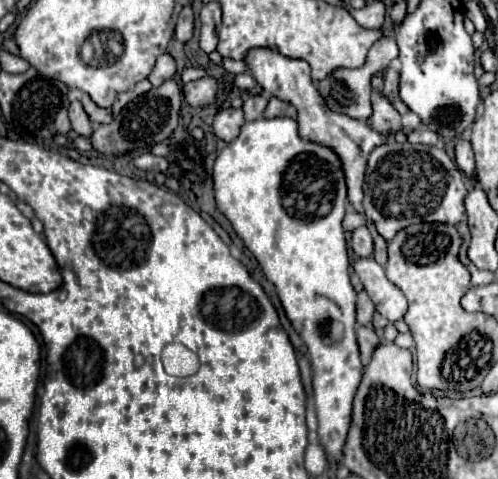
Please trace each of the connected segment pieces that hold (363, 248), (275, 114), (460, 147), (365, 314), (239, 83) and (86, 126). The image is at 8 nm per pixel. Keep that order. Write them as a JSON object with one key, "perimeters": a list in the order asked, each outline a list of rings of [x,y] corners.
{"perimeters":[[[[365,226],[355,228],[351,232],[351,248],[361,258],[369,256],[373,252],[373,240],[371,240],[371,234],[369,234],[369,230]]],[[[271,96],[271,98],[269,98],[269,106],[265,108],[265,114],[263,114],[263,116],[265,116],[265,118],[279,118],[279,116],[295,118],[297,112],[295,112],[295,108],[293,108],[291,104],[287,104],[287,102]]],[[[459,138],[455,144],[455,160],[461,172],[465,172],[469,178],[475,178],[475,156],[471,142],[465,138]]],[[[359,292],[359,300],[357,300],[357,322],[359,324],[369,324],[371,318],[373,318],[373,312],[375,312],[375,306],[371,302],[371,298],[367,296],[367,292]]],[[[247,72],[235,75],[233,83],[243,91],[252,90],[256,85],[256,81],[253,76]]],[[[73,100],[69,106],[69,120],[71,120],[71,128],[79,134],[79,136],[91,136],[93,132],[93,124],[89,122],[89,116],[85,114],[81,102]]]]}

